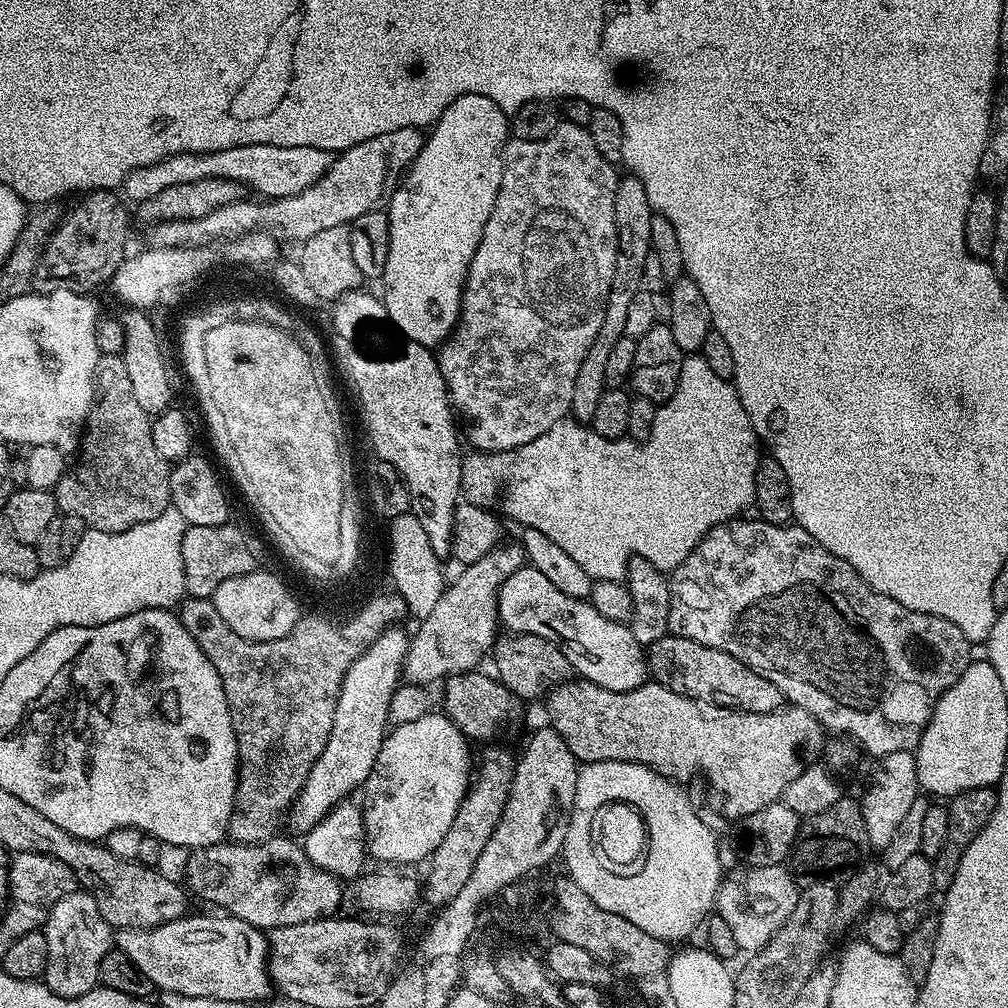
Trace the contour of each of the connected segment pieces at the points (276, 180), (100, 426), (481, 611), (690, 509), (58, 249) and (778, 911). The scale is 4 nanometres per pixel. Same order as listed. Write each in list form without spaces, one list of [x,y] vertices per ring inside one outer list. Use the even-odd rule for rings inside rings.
[[[251,144],[205,154],[184,152],[182,155],[170,156],[158,164],[134,170],[122,181],[122,192],[133,202],[139,202],[154,198],[154,194],[162,194],[162,190],[170,190],[170,186],[182,186],[186,182],[235,180],[245,189],[253,188],[254,191],[261,192],[264,195],[261,197],[281,200],[287,196],[302,194],[302,190],[314,186],[318,178],[327,174],[333,159],[333,153],[314,146]]]
[[[104,354],[96,364],[92,409],[88,411],[88,418],[82,425],[82,435],[78,440],[79,452],[80,461],[65,471],[54,489],[56,507],[64,516],[82,518],[82,522],[93,532],[125,532],[158,518],[171,505],[170,464],[162,458],[162,454],[158,454],[154,446],[152,420],[148,412],[138,406],[123,355]]]
[[[519,543],[500,544],[478,558],[473,564],[463,565],[460,577],[444,589],[438,606],[419,621],[420,629],[411,633],[408,653],[404,659],[403,679],[410,684],[424,684],[428,680],[443,681],[457,672],[470,672],[484,655],[489,655],[496,638],[495,622],[498,618],[499,593],[504,577],[525,567],[527,556]]]
[[[685,355],[684,368],[681,370],[681,378],[677,382],[676,392],[657,407],[650,438],[643,442],[637,442],[631,438],[607,440],[598,435],[597,432],[592,431],[587,423],[575,418],[565,418],[559,420],[554,426],[550,426],[550,430],[546,430],[546,434],[534,438],[534,442],[530,442],[521,448],[515,448],[513,452],[473,451],[472,456],[465,455],[463,457],[460,465],[463,495],[471,503],[488,506],[491,505],[491,500],[495,498],[496,491],[504,484],[505,490],[508,491],[504,496],[505,510],[520,523],[520,526],[540,530],[550,541],[558,542],[558,546],[562,546],[562,550],[566,550],[566,554],[570,554],[570,558],[574,558],[574,562],[578,562],[578,566],[582,566],[582,570],[586,570],[586,574],[592,577],[593,580],[623,581],[628,575],[628,566],[633,557],[649,560],[661,572],[671,573],[691,552],[695,552],[701,540],[713,528],[717,528],[720,524],[729,523],[728,519],[726,519],[726,450],[736,450],[736,438],[702,438],[702,430],[688,430],[688,426],[694,424],[694,422],[688,424],[688,410],[692,410],[692,408],[702,410],[702,402],[694,402],[694,400],[702,400],[702,398],[706,400],[708,396],[702,396],[702,394],[708,394],[708,388],[712,390],[714,396],[718,394],[718,388],[722,388],[716,382],[718,378],[712,378],[712,375],[714,375],[714,370],[710,370],[710,366],[706,366],[703,355]],[[702,372],[706,376],[710,376],[710,380],[706,380],[706,390],[704,392],[702,392],[702,380],[704,380]]]
[[[112,190],[89,191],[83,197],[85,200],[69,216],[67,213],[66,219],[49,238],[40,255],[40,263],[36,265],[34,288],[37,293],[43,294],[69,286],[92,290],[88,288],[107,285],[111,281],[129,251],[128,212],[120,205],[121,197],[116,195]]]
[[[778,864],[765,868],[743,867],[737,867],[732,873],[737,872],[729,880],[728,877],[721,879],[714,908],[726,926],[730,926],[741,953],[755,954],[761,952],[792,919],[801,903],[802,892],[796,889],[797,877],[791,871],[788,873],[787,867]]]

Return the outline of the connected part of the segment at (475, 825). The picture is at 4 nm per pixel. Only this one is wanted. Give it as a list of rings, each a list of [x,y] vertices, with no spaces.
[[[492,752],[481,764],[479,761],[478,776],[480,772],[480,781],[477,784],[475,781],[471,785],[467,796],[460,804],[460,809],[450,826],[450,830],[446,830],[446,838],[442,838],[442,842],[438,842],[438,846],[432,851],[430,857],[432,869],[428,872],[428,885],[426,882],[422,888],[422,894],[425,899],[447,902],[455,898],[458,890],[462,890],[462,886],[466,886],[466,878],[470,878],[470,870],[474,870],[474,862],[478,862],[478,854],[482,854],[482,846],[486,846],[486,842],[490,842],[490,834],[494,834],[494,830],[498,826],[500,815],[508,801],[508,789],[512,783],[513,771],[513,757],[499,756],[498,753]]]

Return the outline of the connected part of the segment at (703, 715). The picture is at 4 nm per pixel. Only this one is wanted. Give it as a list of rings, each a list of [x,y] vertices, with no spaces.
[[[576,678],[557,687],[547,700],[548,716],[552,719],[549,720],[550,726],[562,738],[562,742],[570,746],[570,754],[574,754],[577,761],[593,764],[617,760],[645,764],[647,768],[677,782],[685,782],[701,772],[724,799],[725,814],[737,821],[777,803],[783,797],[786,786],[790,786],[790,782],[804,772],[809,762],[819,761],[826,747],[824,725],[801,708],[781,706],[775,712],[766,714],[741,712],[674,694],[674,690],[655,682],[645,682],[640,688],[629,692],[615,692],[591,684],[589,680]]]

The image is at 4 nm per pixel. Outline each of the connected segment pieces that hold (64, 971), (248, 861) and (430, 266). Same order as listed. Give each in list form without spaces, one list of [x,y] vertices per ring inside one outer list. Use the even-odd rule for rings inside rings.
[[[77,890],[60,899],[48,913],[42,931],[47,944],[47,964],[42,978],[47,987],[60,997],[80,997],[97,987],[102,958],[114,946],[114,930],[102,918],[93,896],[83,890]]]
[[[280,834],[262,844],[221,842],[195,849],[185,859],[182,875],[202,899],[261,930],[305,924],[335,913],[340,904],[339,894],[333,892],[337,877],[314,867],[297,841]]]
[[[466,94],[459,96],[441,114],[431,132],[418,158],[399,181],[386,204],[390,222],[390,250],[382,277],[382,299],[391,327],[399,335],[435,349],[451,337],[460,319],[464,275],[474,258],[474,250],[478,250],[482,230],[486,230],[486,222],[498,198],[504,173],[504,145],[510,139],[510,120],[498,105],[490,102],[490,98],[482,94]]]

